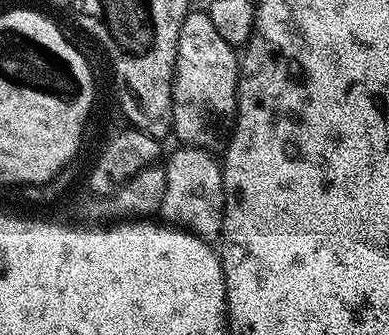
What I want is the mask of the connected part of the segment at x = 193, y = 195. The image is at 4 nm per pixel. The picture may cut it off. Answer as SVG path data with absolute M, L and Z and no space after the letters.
M182 146L164 162L166 187L160 211L167 223L173 224L199 238L214 240L222 233L222 217L226 207L224 180L219 159L211 151L195 146Z

